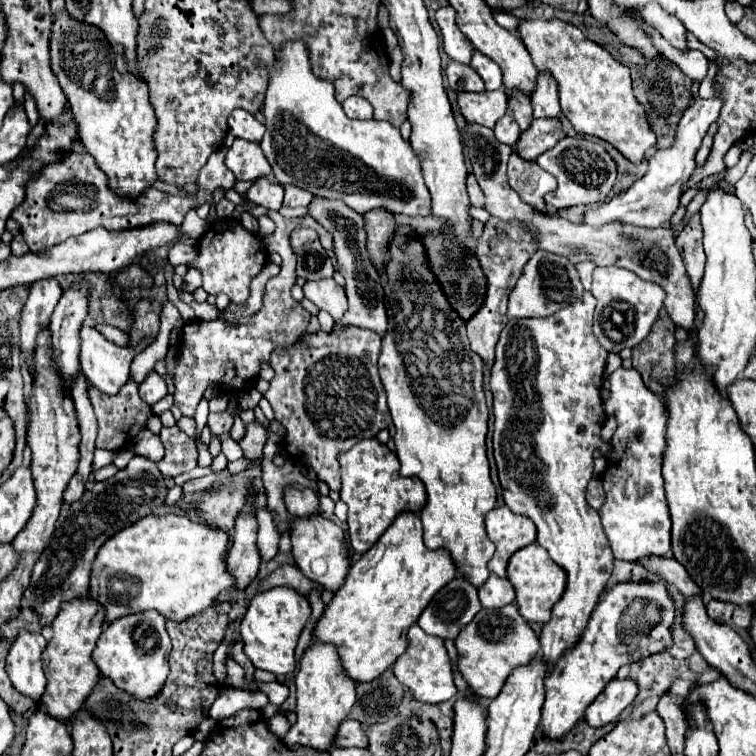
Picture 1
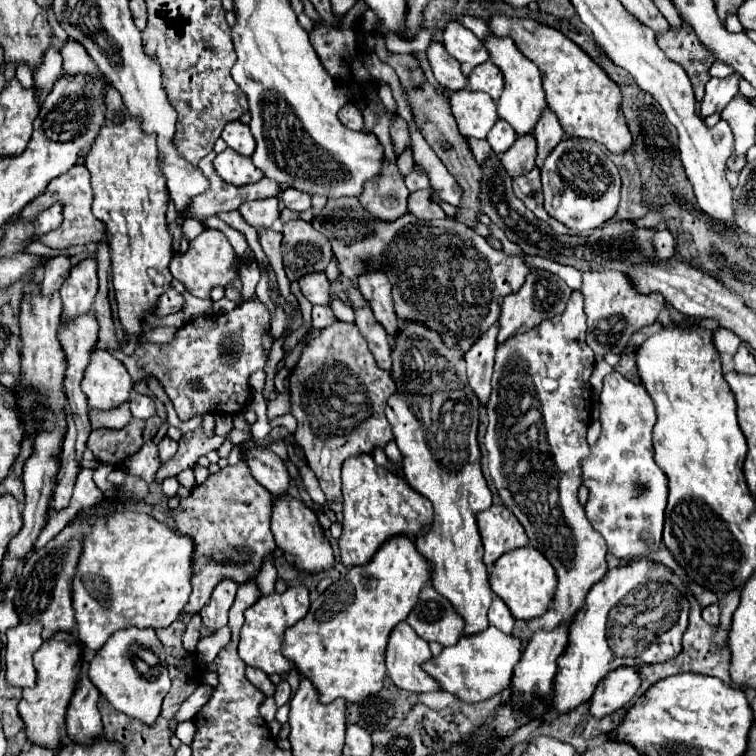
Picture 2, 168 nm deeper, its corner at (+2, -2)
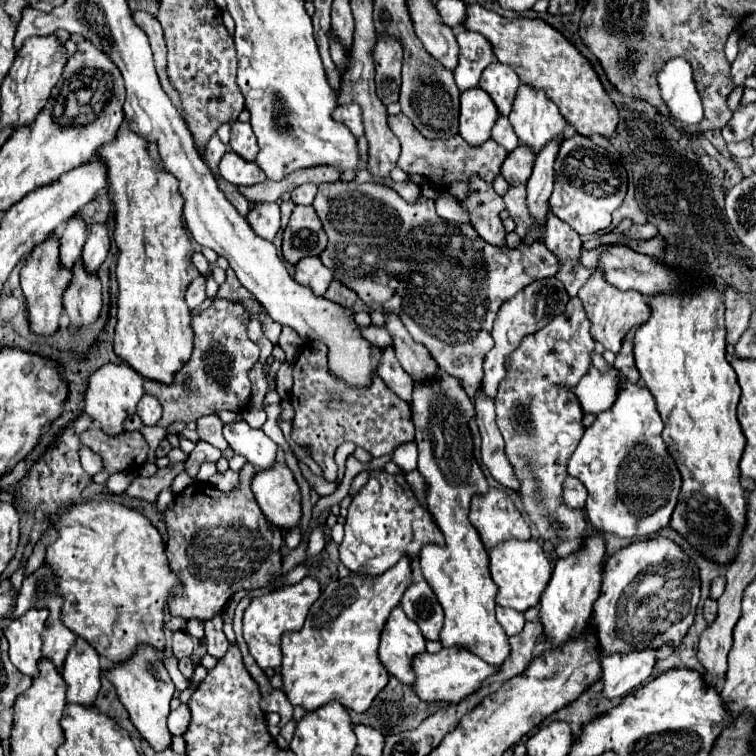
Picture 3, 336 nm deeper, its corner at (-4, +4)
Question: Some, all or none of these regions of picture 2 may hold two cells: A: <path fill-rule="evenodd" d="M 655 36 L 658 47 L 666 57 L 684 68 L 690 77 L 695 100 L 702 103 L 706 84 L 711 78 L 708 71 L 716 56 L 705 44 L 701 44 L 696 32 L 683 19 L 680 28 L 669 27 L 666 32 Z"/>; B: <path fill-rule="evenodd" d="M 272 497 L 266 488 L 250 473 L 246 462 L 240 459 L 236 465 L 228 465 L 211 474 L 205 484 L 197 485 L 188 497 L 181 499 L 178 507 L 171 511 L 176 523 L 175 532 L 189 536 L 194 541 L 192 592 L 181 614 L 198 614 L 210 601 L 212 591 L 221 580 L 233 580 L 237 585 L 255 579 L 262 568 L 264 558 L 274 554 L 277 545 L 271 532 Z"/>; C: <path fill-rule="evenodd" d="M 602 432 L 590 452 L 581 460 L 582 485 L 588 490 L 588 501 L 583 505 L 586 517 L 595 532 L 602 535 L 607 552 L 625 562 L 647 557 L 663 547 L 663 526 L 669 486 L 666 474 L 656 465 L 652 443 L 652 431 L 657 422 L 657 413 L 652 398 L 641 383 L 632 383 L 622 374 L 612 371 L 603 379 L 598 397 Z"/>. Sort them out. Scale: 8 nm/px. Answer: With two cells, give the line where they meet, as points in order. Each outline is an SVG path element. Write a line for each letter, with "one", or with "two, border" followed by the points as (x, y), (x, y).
A: one
B: one
C: one

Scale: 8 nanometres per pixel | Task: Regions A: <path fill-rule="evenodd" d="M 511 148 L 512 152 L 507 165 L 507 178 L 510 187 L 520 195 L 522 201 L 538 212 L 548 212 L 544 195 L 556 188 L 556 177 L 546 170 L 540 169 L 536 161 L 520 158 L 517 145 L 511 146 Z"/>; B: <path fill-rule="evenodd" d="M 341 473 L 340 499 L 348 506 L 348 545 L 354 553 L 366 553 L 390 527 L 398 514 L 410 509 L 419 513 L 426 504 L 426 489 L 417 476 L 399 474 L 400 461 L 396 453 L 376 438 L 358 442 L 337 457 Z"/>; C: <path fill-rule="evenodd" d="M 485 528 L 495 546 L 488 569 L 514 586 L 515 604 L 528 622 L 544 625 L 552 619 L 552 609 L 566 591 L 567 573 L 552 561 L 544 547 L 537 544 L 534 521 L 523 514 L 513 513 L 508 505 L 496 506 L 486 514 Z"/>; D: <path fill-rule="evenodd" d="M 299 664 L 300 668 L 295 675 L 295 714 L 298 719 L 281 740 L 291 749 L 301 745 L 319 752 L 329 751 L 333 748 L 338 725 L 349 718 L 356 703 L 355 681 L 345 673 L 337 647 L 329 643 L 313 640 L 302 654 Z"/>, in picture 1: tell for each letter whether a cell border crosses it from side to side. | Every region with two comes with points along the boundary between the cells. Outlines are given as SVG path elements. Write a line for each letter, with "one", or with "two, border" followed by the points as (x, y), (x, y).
A: one
B: one
C: two, border (536, 543), (529, 543), (518, 549), (509, 558), (506, 566), (507, 577)
D: one

